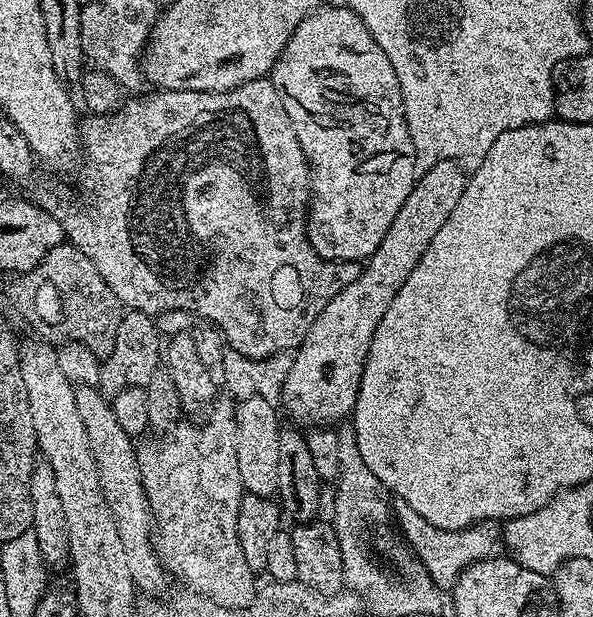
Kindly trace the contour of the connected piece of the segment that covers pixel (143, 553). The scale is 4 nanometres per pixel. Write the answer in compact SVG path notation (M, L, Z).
M85 384L77 390L77 407L83 428L87 428L87 440L95 456L99 472L99 484L111 508L115 528L119 528L119 540L123 540L123 553L127 556L127 568L131 568L131 580L138 591L145 596L157 596L165 586L167 571L161 565L157 549L153 546L153 517L149 515L147 496L143 492L141 473L137 467L137 451L134 439L115 420L110 399L101 395L100 390Z

